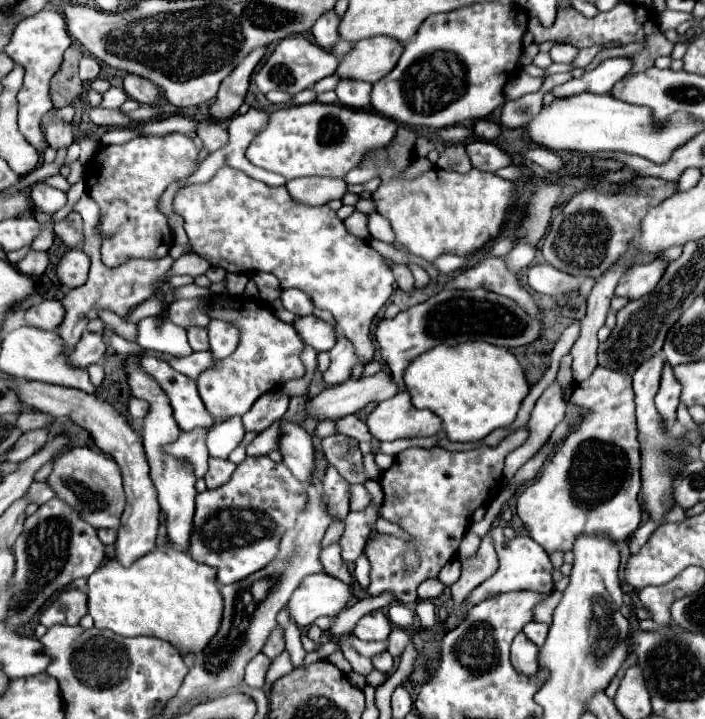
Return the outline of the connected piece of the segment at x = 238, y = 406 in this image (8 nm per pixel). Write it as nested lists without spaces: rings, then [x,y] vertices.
[[[212,296],[206,300],[206,312],[210,318],[230,322],[240,330],[238,348],[228,358],[220,360],[220,364],[202,372],[196,380],[200,398],[214,418],[214,424],[220,424],[230,416],[246,414],[262,394],[304,376],[306,370],[300,360],[304,350],[302,338],[292,324],[278,320],[266,302],[248,296]]]

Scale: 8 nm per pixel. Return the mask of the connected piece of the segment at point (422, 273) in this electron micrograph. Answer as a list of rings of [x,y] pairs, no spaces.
[[[410,264],[409,269],[414,278],[416,278],[416,288],[424,288],[424,286],[430,282],[430,276],[428,276],[428,272],[426,272],[422,266],[418,266],[418,264]]]

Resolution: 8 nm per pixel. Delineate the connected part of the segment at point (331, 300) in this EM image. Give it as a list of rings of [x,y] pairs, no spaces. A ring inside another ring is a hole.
[[[220,168],[212,180],[204,184],[190,184],[176,194],[174,200],[176,212],[184,218],[184,230],[190,238],[192,250],[206,258],[212,266],[224,268],[226,272],[270,272],[280,280],[282,288],[304,290],[316,308],[328,310],[338,328],[352,340],[358,356],[364,362],[372,360],[374,344],[370,340],[370,324],[378,310],[394,292],[394,274],[386,264],[386,258],[380,256],[366,240],[350,234],[344,228],[344,222],[328,206],[308,206],[296,202],[284,186],[268,186],[258,182],[244,172],[234,168]]]

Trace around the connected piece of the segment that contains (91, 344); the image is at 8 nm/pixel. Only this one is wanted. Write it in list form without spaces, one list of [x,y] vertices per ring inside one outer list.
[[[86,332],[80,342],[76,344],[74,352],[70,354],[70,364],[86,368],[90,364],[96,364],[102,360],[106,352],[106,344],[100,332]]]

